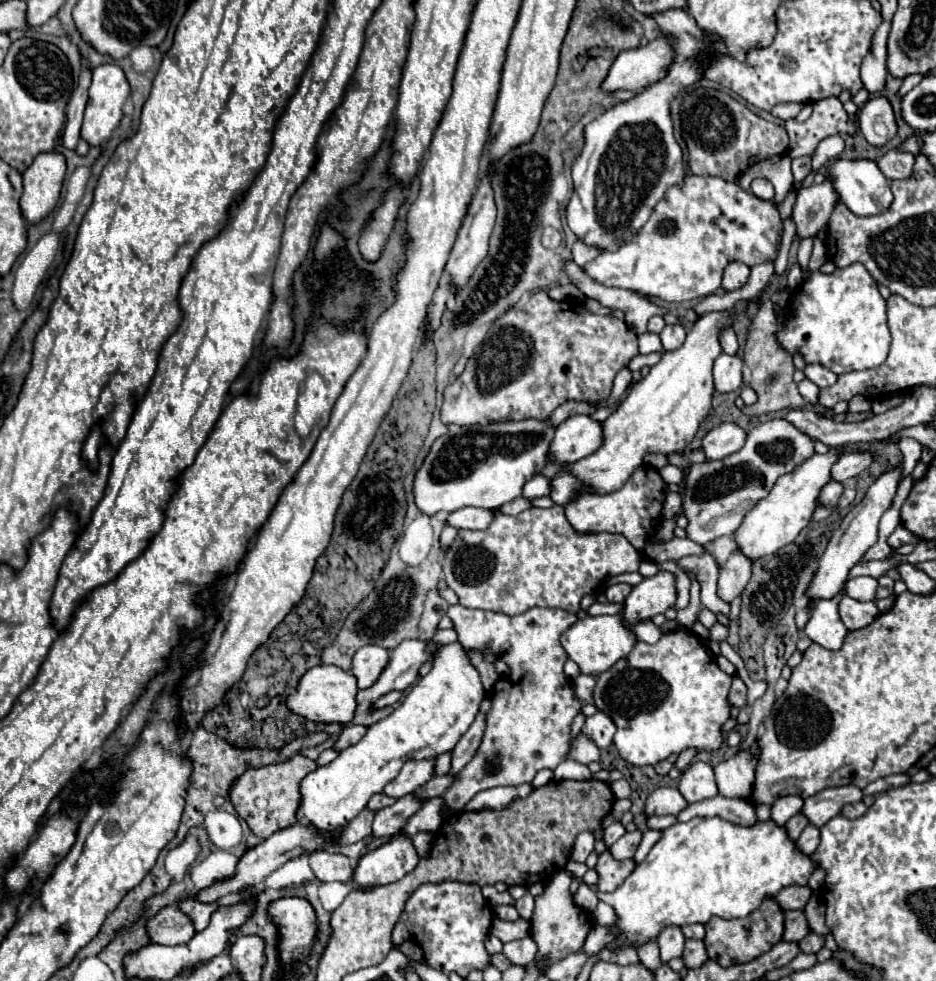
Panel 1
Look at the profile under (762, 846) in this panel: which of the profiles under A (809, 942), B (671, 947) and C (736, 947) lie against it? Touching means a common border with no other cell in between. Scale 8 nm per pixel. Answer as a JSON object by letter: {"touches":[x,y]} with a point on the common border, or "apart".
{"A":"apart","B":{"touches":[666,927]},"C":{"touches":[740,917]}}

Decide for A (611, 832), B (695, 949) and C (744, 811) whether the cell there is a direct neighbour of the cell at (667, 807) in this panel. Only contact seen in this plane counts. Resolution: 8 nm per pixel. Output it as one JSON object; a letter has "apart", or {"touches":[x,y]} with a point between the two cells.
{"A":"apart","B":"apart","C":{"touches":[682,809]}}

